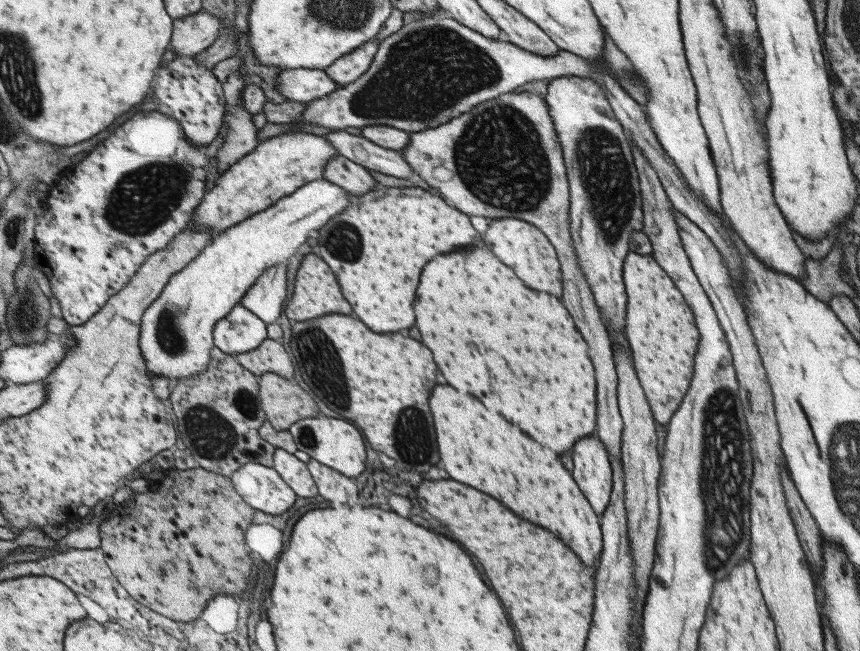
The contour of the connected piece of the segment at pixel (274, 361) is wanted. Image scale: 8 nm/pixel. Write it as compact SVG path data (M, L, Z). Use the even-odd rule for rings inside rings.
M271 337L265 339L257 350L241 353L236 358L259 377L268 372L274 372L289 380L293 380L295 376L295 366L289 358L289 352L285 350L282 342Z

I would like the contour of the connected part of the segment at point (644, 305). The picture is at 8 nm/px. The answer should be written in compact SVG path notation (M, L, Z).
M631 250L628 253L624 288L629 288L629 312L625 312L625 336L629 336L633 360L637 360L637 372L641 372L645 396L649 396L649 404L653 404L653 417L665 426L689 386L697 330L693 316L681 298L682 293L652 255L635 254Z

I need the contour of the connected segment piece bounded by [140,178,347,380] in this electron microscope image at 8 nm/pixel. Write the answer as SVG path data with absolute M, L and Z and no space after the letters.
M323 178L305 184L292 195L279 200L273 207L249 217L231 227L230 230L217 234L192 263L187 264L183 270L169 279L166 290L145 311L140 348L144 352L148 371L154 376L165 376L178 380L209 370L209 362L213 360L213 350L215 349L217 323L232 314L233 307L237 306L237 303L242 303L243 298L247 296L249 290L252 290L257 279L261 278L269 267L275 267L279 263L287 264L289 258L297 254L297 248L303 242L307 242L307 238L321 230L335 214L341 214L345 210L345 206L347 206L345 190Z

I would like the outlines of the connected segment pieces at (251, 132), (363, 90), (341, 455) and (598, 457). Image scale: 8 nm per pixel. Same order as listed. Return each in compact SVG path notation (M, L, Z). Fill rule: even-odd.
M239 70L228 76L224 83L224 94L227 107L225 107L225 124L228 134L224 143L217 151L214 179L217 179L232 164L239 162L244 156L254 151L259 146L259 130L253 122L253 113L244 107L244 94L246 78Z
M430 14L401 25L399 30L383 39L370 67L359 79L309 103L303 118L293 125L309 123L343 131L345 126L361 129L371 124L381 124L407 133L420 132L439 127L447 123L449 118L461 115L457 112L467 112L477 104L511 93L519 84L566 76L590 78L594 70L608 72L637 104L647 103L648 86L607 34L603 60L589 62L561 49L552 57L539 56L509 41L484 37L452 18L439 18Z
M323 416L306 418L297 421L290 431L295 438L297 448L306 452L311 459L329 465L348 477L356 477L357 474L363 472L363 466L365 466L363 440L361 440L359 432L351 424L347 424L345 420L323 418Z
M591 438L577 440L577 444L573 444L573 450L571 450L571 459L573 460L572 472L573 476L577 476L577 484L585 488L585 496L592 508L597 513L602 513L608 506L612 494L611 460L605 444L601 444L601 440L591 440Z

